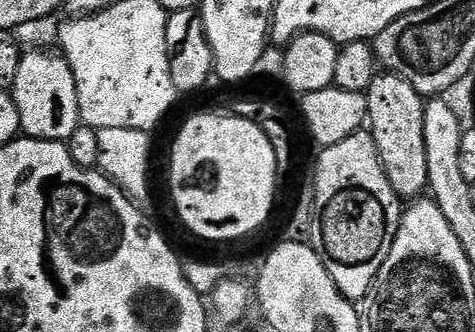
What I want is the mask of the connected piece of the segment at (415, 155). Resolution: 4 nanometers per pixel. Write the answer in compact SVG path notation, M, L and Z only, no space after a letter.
M378 73L365 95L369 118L368 130L373 136L383 169L391 181L391 189L405 201L413 201L426 194L427 145L423 137L423 117L426 100L403 77L392 73Z

